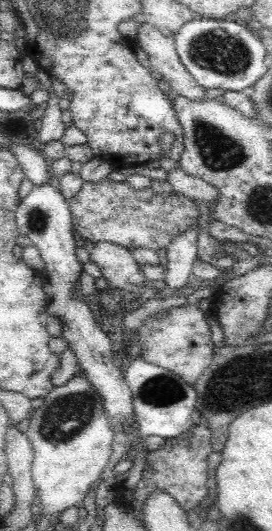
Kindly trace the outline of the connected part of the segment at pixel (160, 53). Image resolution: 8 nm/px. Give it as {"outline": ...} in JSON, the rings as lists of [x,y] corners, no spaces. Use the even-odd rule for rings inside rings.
{"outline":[[[136,18],[134,42],[148,55],[150,69],[161,75],[162,85],[170,94],[183,95],[189,100],[204,99],[204,88],[186,70],[176,50],[173,38],[166,37],[141,18]]]}

